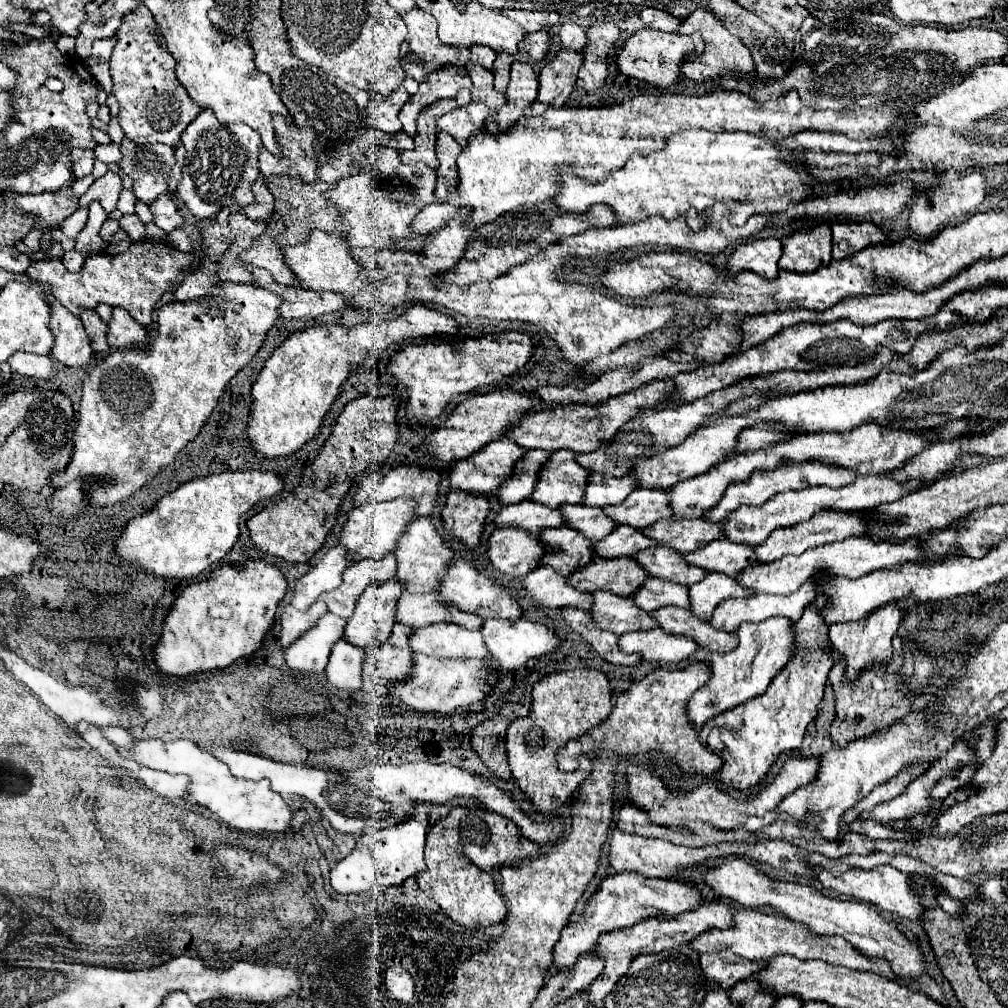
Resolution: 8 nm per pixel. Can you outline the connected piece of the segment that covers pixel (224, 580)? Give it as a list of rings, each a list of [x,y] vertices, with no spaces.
[[[248,560],[244,566],[224,564],[208,580],[190,584],[176,598],[166,616],[162,638],[156,646],[156,664],[174,676],[226,668],[242,656],[254,654],[270,628],[276,608],[286,594],[284,574],[266,560]]]

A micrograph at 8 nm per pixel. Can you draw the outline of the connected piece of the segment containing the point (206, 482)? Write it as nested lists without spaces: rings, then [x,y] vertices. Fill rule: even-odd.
[[[272,470],[222,472],[192,480],[164,496],[156,508],[144,516],[130,520],[124,534],[114,542],[114,552],[156,576],[179,580],[195,578],[232,550],[240,534],[240,518],[262,498],[280,494],[282,488],[282,478]]]

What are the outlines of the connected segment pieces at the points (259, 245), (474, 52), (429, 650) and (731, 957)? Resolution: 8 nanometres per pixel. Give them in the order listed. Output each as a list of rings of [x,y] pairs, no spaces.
[[[270,234],[258,236],[248,250],[240,252],[240,260],[246,264],[252,262],[252,266],[258,266],[258,268],[266,268],[278,284],[290,286],[296,282],[292,280],[292,274],[288,272],[288,266],[284,264],[284,260],[280,260],[280,248],[276,246]]]
[[[476,44],[470,48],[470,62],[476,62],[484,68],[492,68],[494,60],[496,60],[496,52],[492,48],[482,46],[482,44]]]
[[[432,624],[428,628],[418,628],[412,634],[410,644],[414,652],[422,652],[434,658],[488,658],[490,652],[484,644],[482,632],[466,630],[456,624]]]
[[[730,950],[700,954],[700,966],[704,968],[710,984],[720,984],[722,988],[732,988],[740,980],[746,980],[766,968],[764,962],[746,960]]]

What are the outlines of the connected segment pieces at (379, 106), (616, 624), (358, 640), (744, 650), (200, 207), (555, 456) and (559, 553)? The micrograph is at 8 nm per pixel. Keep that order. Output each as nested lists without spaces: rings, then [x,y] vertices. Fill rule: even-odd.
[[[403,84],[390,96],[370,92],[370,104],[368,104],[370,126],[384,133],[396,135],[402,130],[402,124],[398,119],[400,108],[409,101],[410,97],[411,95],[405,90]]]
[[[596,592],[590,612],[600,628],[612,628],[612,632],[616,632],[618,636],[658,628],[650,612],[638,608],[632,598],[612,592]]]
[[[388,580],[386,584],[380,584],[380,586],[368,586],[362,592],[360,600],[356,602],[354,614],[348,618],[344,638],[350,644],[356,644],[364,650],[374,650],[380,644],[384,644],[392,636],[392,626],[396,622],[396,606],[402,592],[404,592],[404,584],[400,580]]]
[[[770,618],[766,622],[744,622],[738,628],[738,646],[732,652],[712,652],[708,666],[712,670],[710,684],[698,688],[688,700],[688,720],[694,726],[702,726],[716,714],[744,704],[746,700],[760,696],[770,686],[772,678],[790,662],[794,652],[794,630],[792,622],[784,618]]]
[[[210,108],[202,110],[196,120],[192,120],[182,136],[182,144],[186,148],[186,158],[182,166],[182,180],[176,186],[176,198],[190,210],[194,216],[216,216],[220,208],[242,208],[254,202],[254,194],[250,190],[252,182],[258,178],[258,152],[260,152],[260,136],[246,124],[220,124]]]
[[[572,450],[554,452],[540,472],[540,480],[536,484],[532,500],[548,508],[580,504],[584,500],[588,476],[590,472],[578,464],[576,453]]]
[[[568,526],[540,532],[542,540],[548,540],[548,556],[542,564],[552,566],[562,576],[574,574],[578,568],[594,558],[594,544],[580,532]]]

